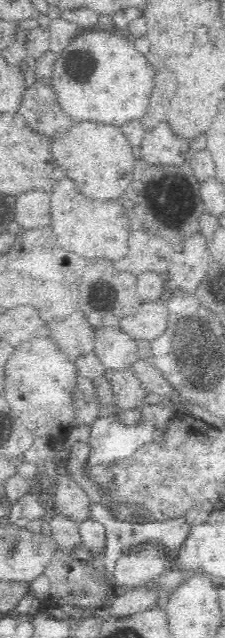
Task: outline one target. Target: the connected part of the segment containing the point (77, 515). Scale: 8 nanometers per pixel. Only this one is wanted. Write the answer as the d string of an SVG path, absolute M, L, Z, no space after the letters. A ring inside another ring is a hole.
M66 469L61 471L59 485L55 491L55 503L51 506L53 511L74 520L77 524L91 519L89 497L87 493L71 479Z

